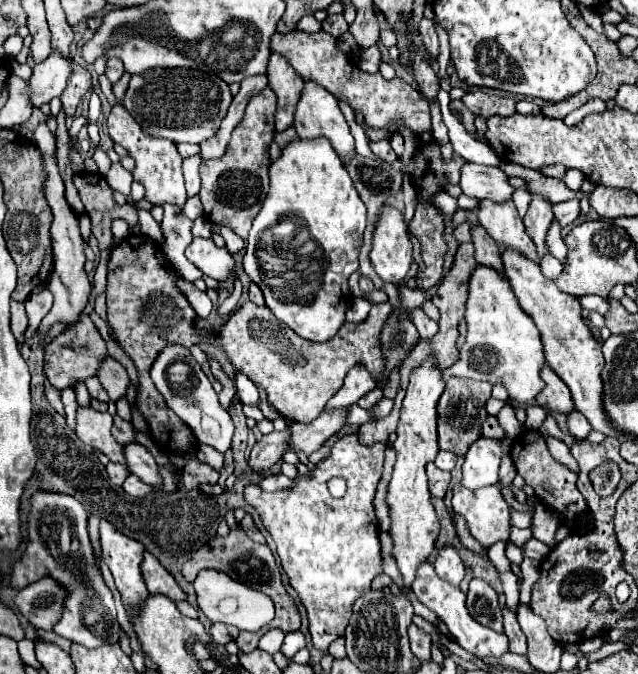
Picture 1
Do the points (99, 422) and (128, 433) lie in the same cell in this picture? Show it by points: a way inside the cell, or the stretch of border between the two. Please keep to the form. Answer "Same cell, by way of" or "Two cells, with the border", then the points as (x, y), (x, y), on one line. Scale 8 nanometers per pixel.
Two cells, with the border (114, 417), (111, 429), (112, 436), (115, 437), (115, 439), (121, 445), (124, 446)

